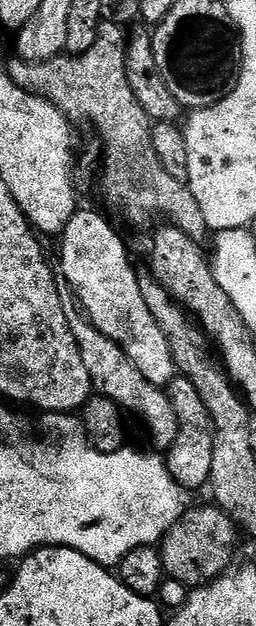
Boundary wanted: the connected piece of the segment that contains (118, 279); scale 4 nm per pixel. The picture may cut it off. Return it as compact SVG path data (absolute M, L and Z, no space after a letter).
M77 211L75 218L66 226L60 242L60 268L64 271L63 283L71 289L83 315L106 338L110 338L120 345L123 352L130 358L130 362L134 362L136 369L150 383L161 386L168 385L178 372L170 350L170 342L166 338L166 334L162 334L158 322L154 322L154 318L142 298L138 272L132 269L132 264L128 261L128 248L124 245L123 238L112 229L111 222L103 220L96 212Z

